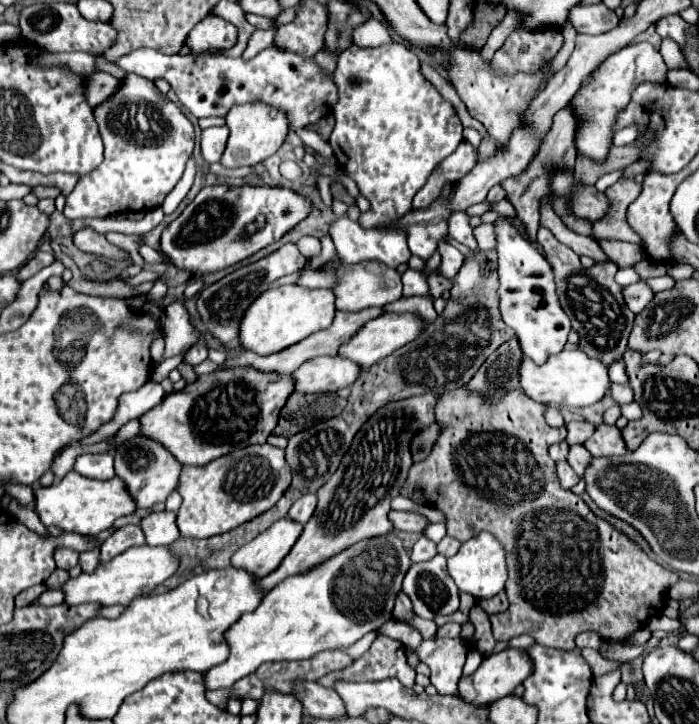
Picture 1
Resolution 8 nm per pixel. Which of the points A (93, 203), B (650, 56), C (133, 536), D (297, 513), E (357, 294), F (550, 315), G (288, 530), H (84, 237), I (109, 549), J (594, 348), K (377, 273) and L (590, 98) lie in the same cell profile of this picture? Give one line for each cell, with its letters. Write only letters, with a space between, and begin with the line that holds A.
A
B L
C I
D
E K
F
G
H
J

